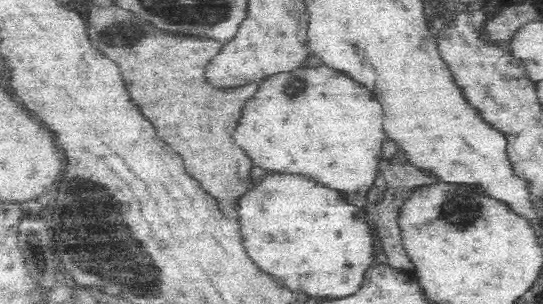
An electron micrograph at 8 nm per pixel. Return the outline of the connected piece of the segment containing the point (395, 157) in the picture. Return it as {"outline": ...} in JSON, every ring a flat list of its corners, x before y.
{"outline":[[387,139,383,143,383,161,381,161,381,169,377,169,377,181,373,181,373,189,369,189,369,205,365,205,365,213,369,217,369,221,373,223,373,229,377,231,377,245,381,245,383,253,389,259,391,267,399,267,399,269,413,269,413,263,409,261,409,257,405,255,403,247,401,247,400,227,398,226,398,215,401,206,405,201,409,200,412,189,421,181,441,181,437,175,431,175,423,169,419,169,416,165,405,159,405,153,401,149,397,149,397,145]]}

